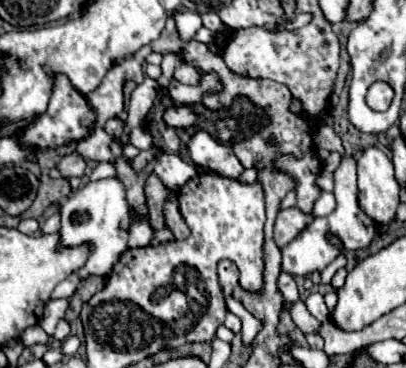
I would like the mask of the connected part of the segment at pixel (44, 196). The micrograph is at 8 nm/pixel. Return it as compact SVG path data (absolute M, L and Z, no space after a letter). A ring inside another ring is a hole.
M41 176L41 188L39 188L39 192L37 192L35 202L31 204L31 208L29 208L23 216L17 218L17 222L19 222L21 218L35 218L35 220L39 220L39 218L43 216L43 212L45 212L51 204L61 202L63 198L67 198L69 192L71 192L71 186L69 186L67 180L51 180L49 176Z

